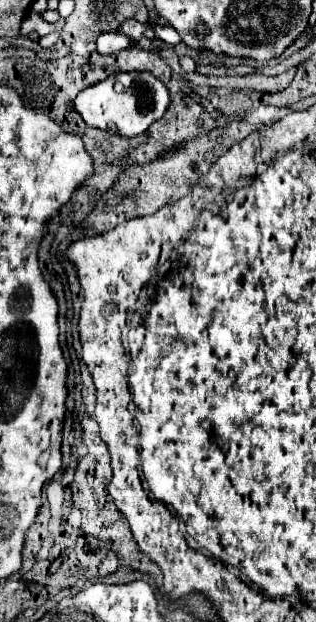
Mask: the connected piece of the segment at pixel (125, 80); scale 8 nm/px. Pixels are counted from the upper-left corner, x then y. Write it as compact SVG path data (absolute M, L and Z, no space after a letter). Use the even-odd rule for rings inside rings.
M129 71L129 73L117 73L117 77L107 77L91 87L85 87L79 91L79 95L73 99L75 111L81 115L81 119L89 127L105 129L105 131L115 131L123 137L137 137L147 127L167 111L169 103L169 91L167 87L151 73L147 71ZM117 83L121 89L117 89Z

